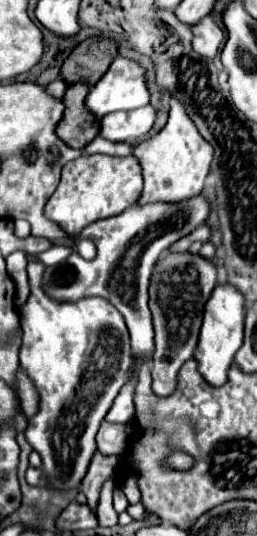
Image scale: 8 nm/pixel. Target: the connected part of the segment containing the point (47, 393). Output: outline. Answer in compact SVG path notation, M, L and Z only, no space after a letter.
M31 262L27 266L31 294L27 302L19 308L21 326L23 326L23 344L19 348L19 366L33 380L35 390L39 394L39 410L29 418L25 438L33 450L41 454L43 460L43 476L47 480L47 488L51 490L73 490L79 488L91 458L97 450L95 434L99 430L101 420L109 412L115 396L121 386L127 382L127 370L131 366L131 342L125 326L125 318L121 312L105 298L85 298L77 302L55 302L45 292L41 292L39 280L43 272L43 264Z

